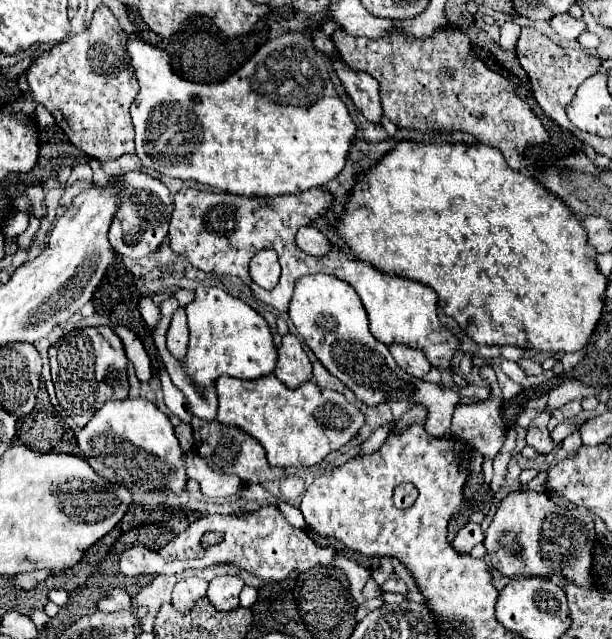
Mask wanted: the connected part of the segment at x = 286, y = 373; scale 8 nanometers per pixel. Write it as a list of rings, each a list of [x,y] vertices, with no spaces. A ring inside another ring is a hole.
[[[286,334],[278,348],[278,362],[274,374],[288,386],[298,388],[312,378],[312,362],[306,356],[300,340],[294,334]]]

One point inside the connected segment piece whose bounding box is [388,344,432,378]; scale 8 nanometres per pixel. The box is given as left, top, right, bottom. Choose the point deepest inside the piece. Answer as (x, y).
(414, 361)

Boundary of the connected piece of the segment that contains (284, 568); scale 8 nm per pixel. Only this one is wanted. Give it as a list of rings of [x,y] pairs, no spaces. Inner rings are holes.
[[[264,504],[256,512],[242,514],[208,514],[192,522],[182,534],[170,540],[158,552],[138,544],[128,548],[120,558],[124,576],[138,574],[180,574],[190,568],[210,568],[216,564],[232,564],[264,582],[282,582],[292,570],[304,572],[312,566],[334,566],[336,550],[318,546],[304,530],[288,524],[286,516],[272,504]]]

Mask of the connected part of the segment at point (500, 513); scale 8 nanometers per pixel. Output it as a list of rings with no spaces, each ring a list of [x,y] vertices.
[[[514,490],[510,492],[500,504],[498,510],[492,518],[492,524],[486,530],[486,538],[484,538],[484,546],[488,552],[488,558],[492,562],[492,566],[508,576],[508,578],[516,578],[516,576],[550,576],[550,572],[558,572],[560,578],[568,578],[578,586],[584,588],[594,588],[594,580],[592,580],[592,548],[594,548],[594,522],[592,516],[582,510],[582,508],[558,508],[548,494],[544,492],[534,492],[534,490]]]

